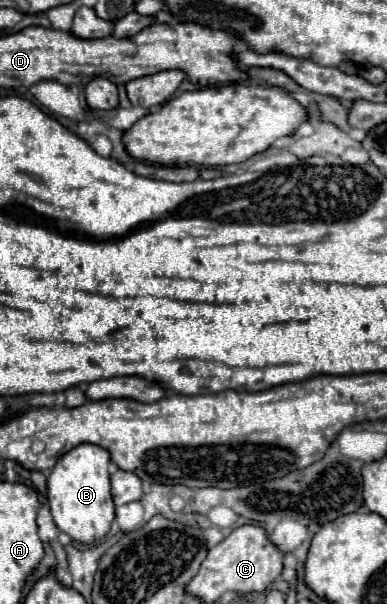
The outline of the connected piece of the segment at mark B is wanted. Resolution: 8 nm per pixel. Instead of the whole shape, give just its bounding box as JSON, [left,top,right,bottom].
[47,444,115,544]

